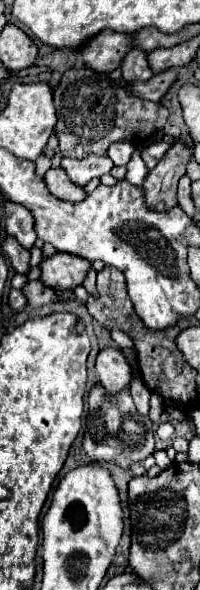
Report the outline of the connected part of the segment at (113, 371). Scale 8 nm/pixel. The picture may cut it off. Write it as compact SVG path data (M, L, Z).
M103 348L97 354L95 370L97 370L97 380L103 384L103 388L109 394L117 394L119 390L123 390L123 388L129 386L131 368L129 368L127 360L123 358L121 350Z

